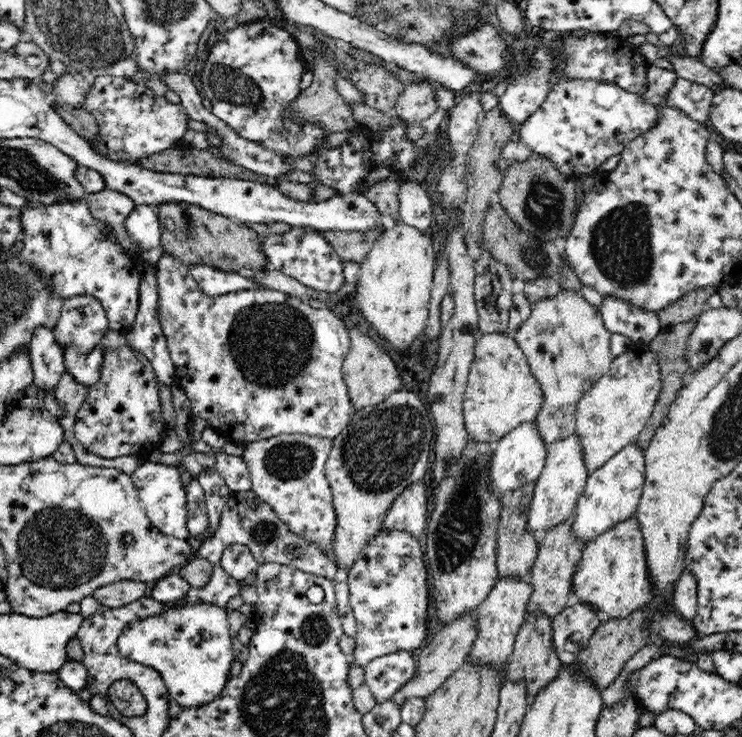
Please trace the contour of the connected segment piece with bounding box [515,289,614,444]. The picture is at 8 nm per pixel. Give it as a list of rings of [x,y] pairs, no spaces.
[[[561,289],[558,296],[536,302],[532,305],[531,312],[521,323],[516,332],[515,342],[524,352],[532,372],[532,377],[540,384],[543,390],[543,406],[534,421],[538,421],[539,432],[542,433],[546,444],[566,438],[575,432],[575,410],[577,402],[586,390],[590,389],[602,376],[609,372],[613,362],[610,350],[611,333],[604,325],[601,310],[591,306],[578,291]]]

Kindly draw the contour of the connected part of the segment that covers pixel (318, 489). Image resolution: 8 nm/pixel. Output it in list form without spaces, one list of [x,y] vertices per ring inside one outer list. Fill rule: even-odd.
[[[281,434],[249,443],[241,457],[251,476],[253,494],[272,507],[291,534],[300,535],[300,538],[312,542],[321,554],[328,555],[329,560],[336,560],[334,540],[337,516],[331,485],[325,475],[325,462],[332,448],[332,440],[328,438]]]

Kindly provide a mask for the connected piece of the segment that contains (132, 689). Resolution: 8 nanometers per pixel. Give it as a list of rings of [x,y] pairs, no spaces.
[[[117,680],[110,686],[107,694],[113,702],[115,711],[124,716],[137,717],[146,712],[147,700],[140,689],[129,680]]]

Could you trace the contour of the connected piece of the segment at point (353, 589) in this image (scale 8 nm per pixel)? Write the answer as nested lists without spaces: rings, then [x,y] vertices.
[[[382,527],[371,541],[356,554],[356,560],[348,570],[349,606],[356,619],[355,649],[350,658],[351,664],[366,666],[370,660],[390,655],[398,651],[410,651],[424,644],[428,632],[428,568],[424,564],[419,538],[412,536],[406,529]]]

